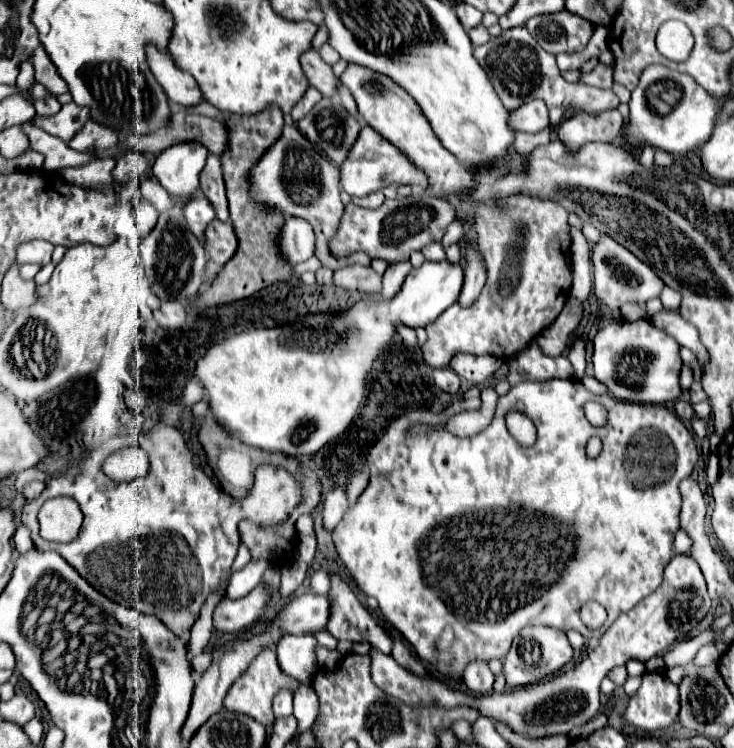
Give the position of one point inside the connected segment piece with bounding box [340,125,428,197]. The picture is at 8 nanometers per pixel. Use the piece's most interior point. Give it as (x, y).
(373, 163)

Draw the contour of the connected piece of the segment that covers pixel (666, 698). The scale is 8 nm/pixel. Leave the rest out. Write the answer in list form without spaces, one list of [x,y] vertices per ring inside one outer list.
[[[644,673],[642,687],[630,697],[624,719],[643,730],[648,721],[660,721],[656,723],[658,727],[668,727],[674,723],[678,707],[678,687],[664,673]]]

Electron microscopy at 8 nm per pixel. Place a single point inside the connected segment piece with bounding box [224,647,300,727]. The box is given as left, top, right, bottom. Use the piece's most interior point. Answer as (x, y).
(252, 694)

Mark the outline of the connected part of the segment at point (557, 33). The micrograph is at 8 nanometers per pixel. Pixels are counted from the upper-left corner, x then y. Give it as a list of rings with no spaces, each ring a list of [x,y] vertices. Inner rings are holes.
[[[566,9],[532,17],[528,19],[526,29],[552,55],[582,51],[594,33],[594,25],[588,19]]]

